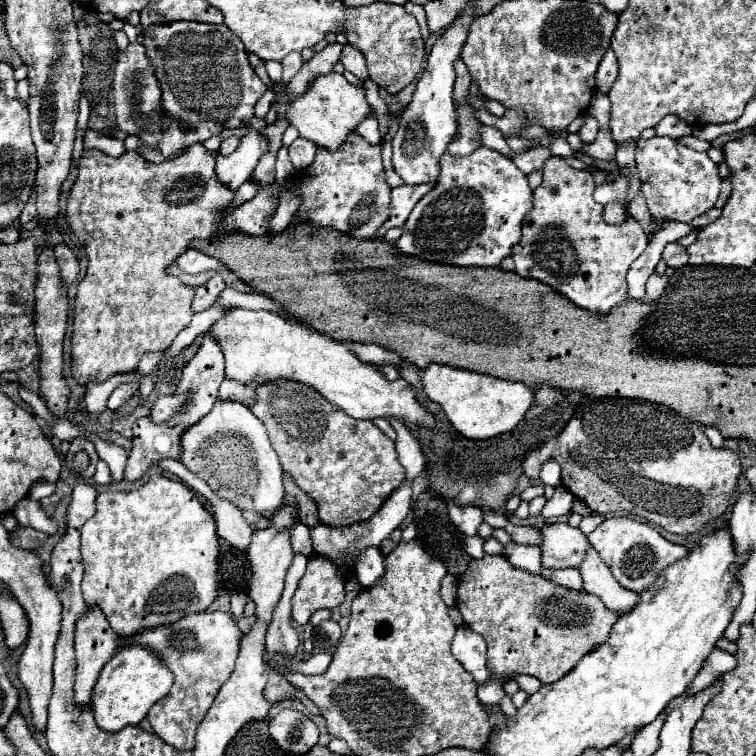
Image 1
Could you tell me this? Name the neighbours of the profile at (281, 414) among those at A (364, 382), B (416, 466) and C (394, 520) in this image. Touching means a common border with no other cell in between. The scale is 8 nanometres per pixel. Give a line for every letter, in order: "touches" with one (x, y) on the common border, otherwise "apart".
A: touches (320, 393)
B: touches (399, 460)
C: touches (364, 520)

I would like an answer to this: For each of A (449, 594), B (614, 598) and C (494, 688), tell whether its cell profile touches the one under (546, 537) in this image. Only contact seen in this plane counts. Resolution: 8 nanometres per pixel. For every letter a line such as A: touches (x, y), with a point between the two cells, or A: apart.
A: apart
B: touches (583, 557)
C: apart

